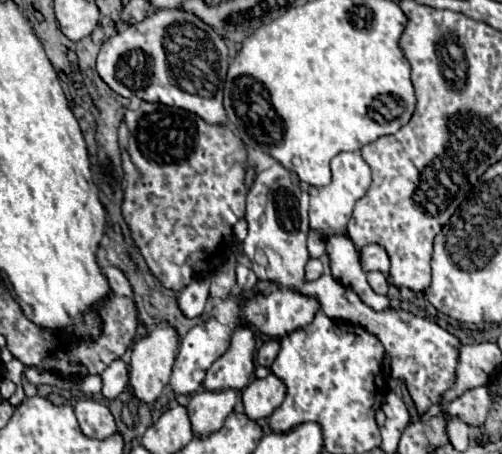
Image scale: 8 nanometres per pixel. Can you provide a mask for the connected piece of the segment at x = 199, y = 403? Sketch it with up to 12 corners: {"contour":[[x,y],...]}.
{"contour":[[202,390],[188,402],[196,438],[224,426],[238,392]]}

